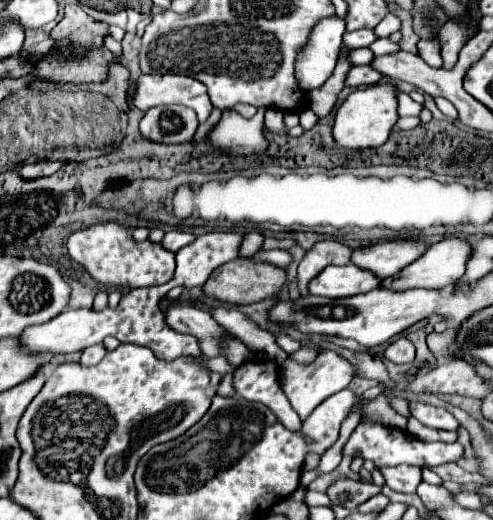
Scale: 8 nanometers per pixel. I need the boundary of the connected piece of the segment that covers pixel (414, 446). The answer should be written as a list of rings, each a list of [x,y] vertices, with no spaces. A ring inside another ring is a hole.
[[[361,422],[355,428],[351,438],[343,446],[341,454],[351,456],[355,450],[361,450],[363,460],[373,460],[375,466],[379,466],[379,468],[383,468],[383,466],[399,466],[399,464],[411,464],[411,466],[419,466],[419,468],[423,468],[423,466],[433,468],[433,466],[447,464],[447,462],[459,462],[465,456],[465,448],[459,442],[453,442],[453,444],[423,442],[419,438],[413,438],[407,430],[385,428],[381,424],[367,424],[367,422]]]

